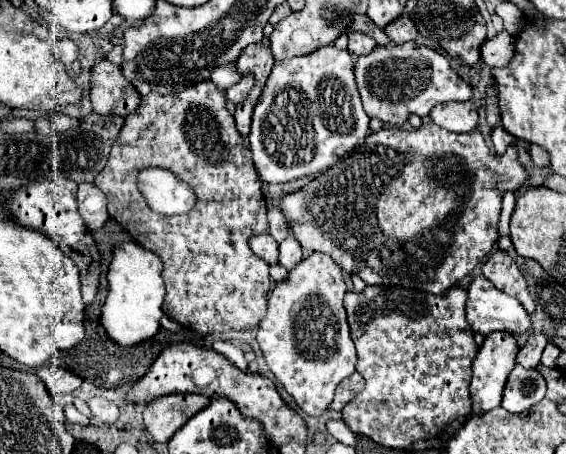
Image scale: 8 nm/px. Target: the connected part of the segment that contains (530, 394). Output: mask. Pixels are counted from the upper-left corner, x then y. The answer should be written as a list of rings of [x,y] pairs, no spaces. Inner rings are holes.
[[[516,365],[506,381],[502,395],[502,407],[510,413],[524,413],[536,405],[546,393],[546,383],[536,369],[524,369]]]

